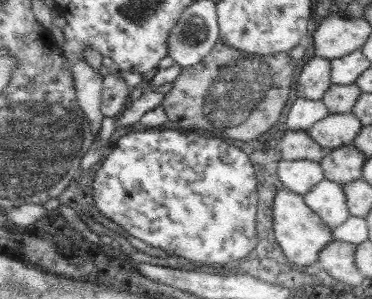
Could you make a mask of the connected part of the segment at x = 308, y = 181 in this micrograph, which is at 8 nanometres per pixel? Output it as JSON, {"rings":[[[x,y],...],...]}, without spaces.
{"rings":[[[300,159],[278,163],[278,177],[282,185],[291,192],[303,196],[325,177],[321,166],[316,161]]]}

